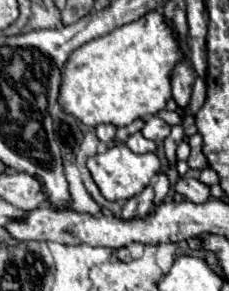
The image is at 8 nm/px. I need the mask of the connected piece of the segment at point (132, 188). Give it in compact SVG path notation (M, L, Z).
M114 144L104 154L92 156L86 164L88 164L88 170L90 170L96 186L100 188L102 196L106 200L112 200L112 202L126 200L126 198L132 198L134 194L142 192L160 170L160 160L156 158L156 154L134 154L124 144Z

